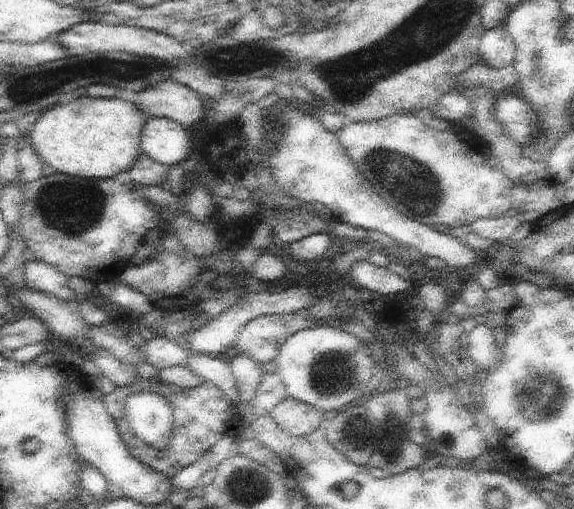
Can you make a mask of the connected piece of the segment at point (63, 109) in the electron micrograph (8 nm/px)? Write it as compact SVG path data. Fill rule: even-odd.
M73 99L68 104L55 104L40 114L28 133L30 142L56 172L89 179L113 178L121 171L129 171L142 152L141 136L148 115L133 102L124 99Z

